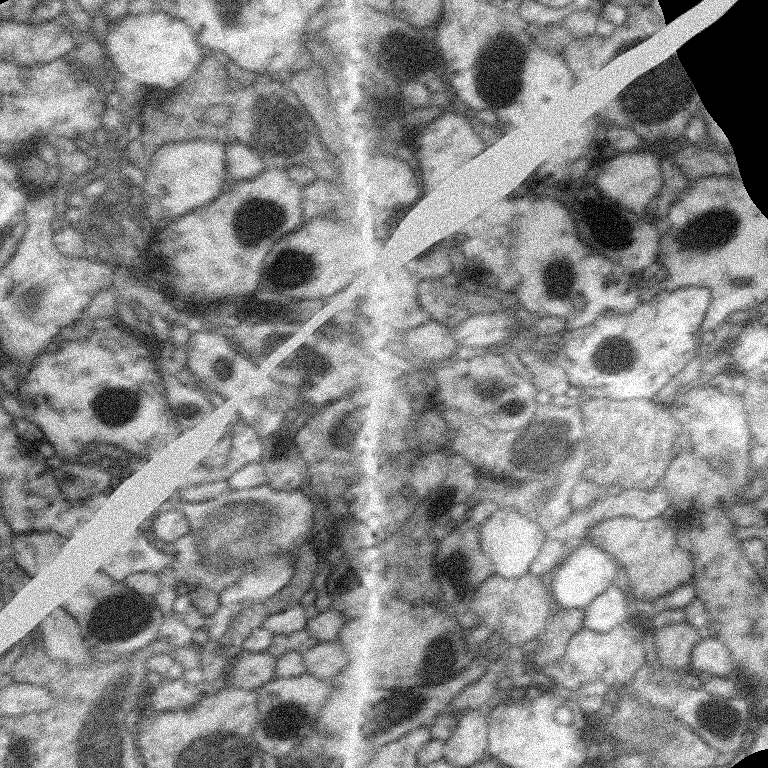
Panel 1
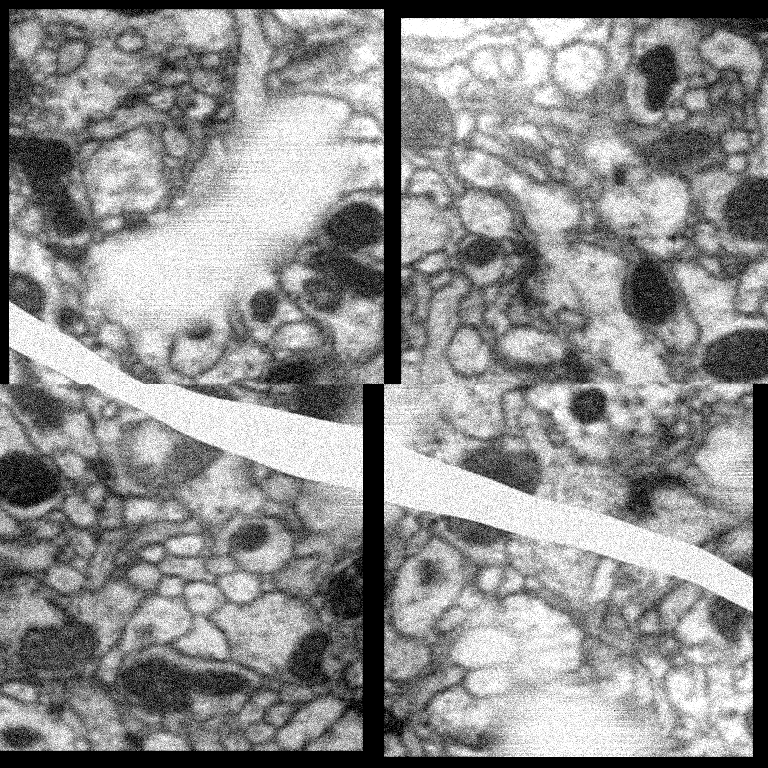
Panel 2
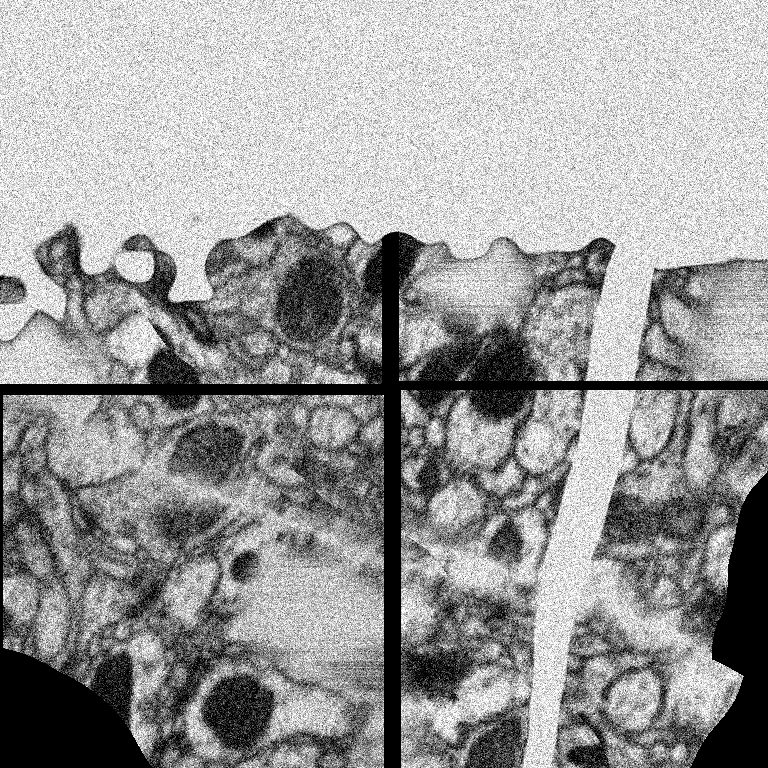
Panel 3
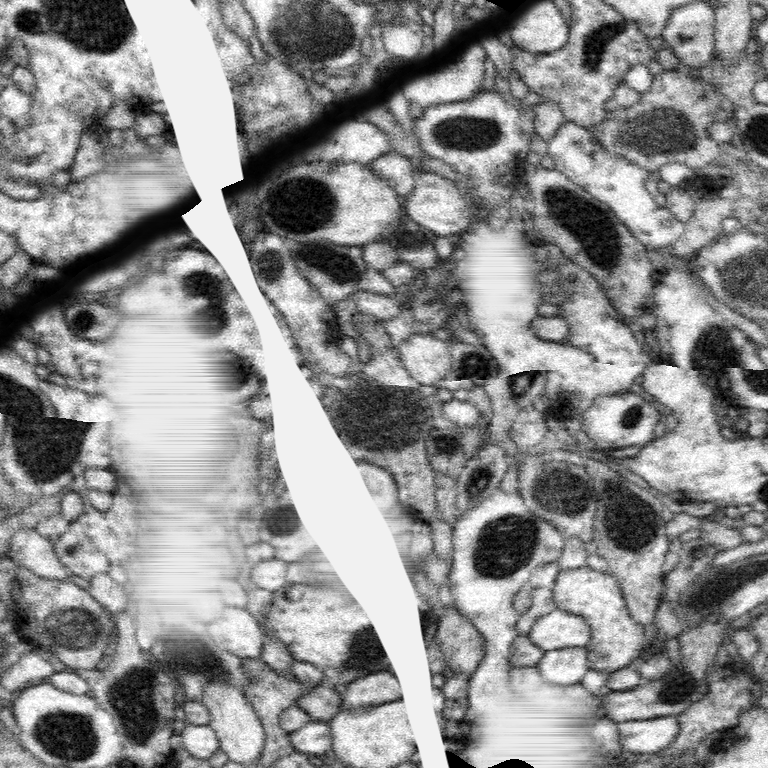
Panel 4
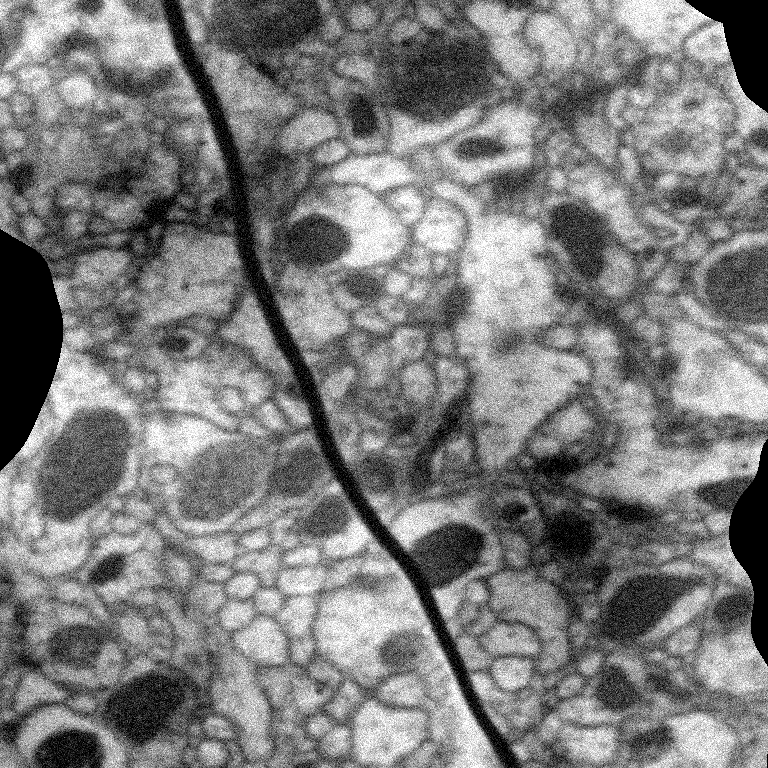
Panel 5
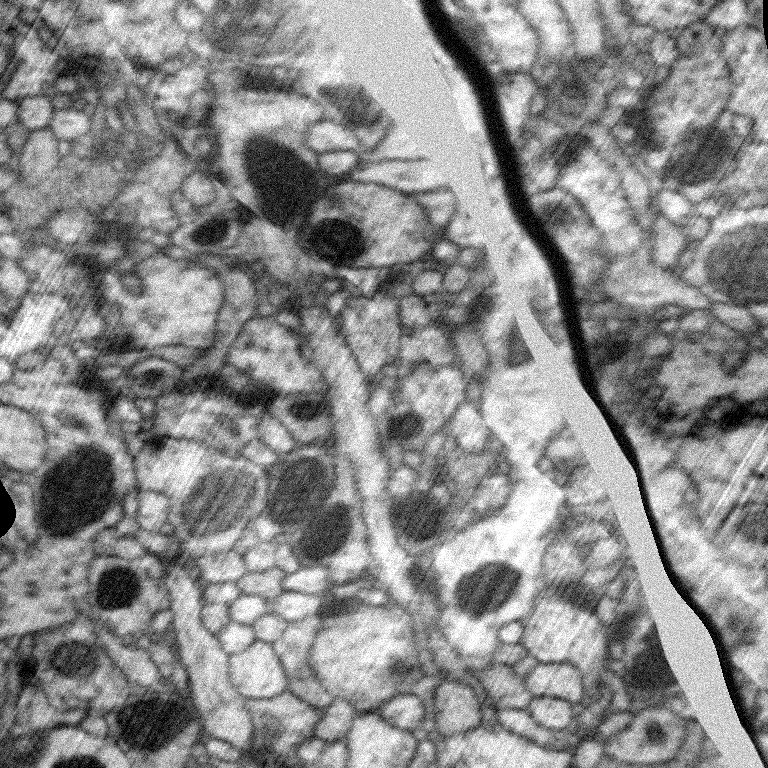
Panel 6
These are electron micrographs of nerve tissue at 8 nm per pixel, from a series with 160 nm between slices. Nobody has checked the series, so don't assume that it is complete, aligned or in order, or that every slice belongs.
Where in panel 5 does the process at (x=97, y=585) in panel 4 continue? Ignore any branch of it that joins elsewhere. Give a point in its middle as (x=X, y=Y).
(x=133, y=626)

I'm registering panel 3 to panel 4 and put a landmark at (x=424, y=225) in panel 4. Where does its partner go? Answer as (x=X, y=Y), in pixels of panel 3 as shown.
(x=440, y=485)

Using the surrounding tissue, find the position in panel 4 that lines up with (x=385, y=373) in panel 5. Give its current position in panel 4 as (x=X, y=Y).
(x=388, y=356)

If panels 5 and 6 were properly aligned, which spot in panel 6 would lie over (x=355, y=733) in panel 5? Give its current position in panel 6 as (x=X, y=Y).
(x=344, y=760)

